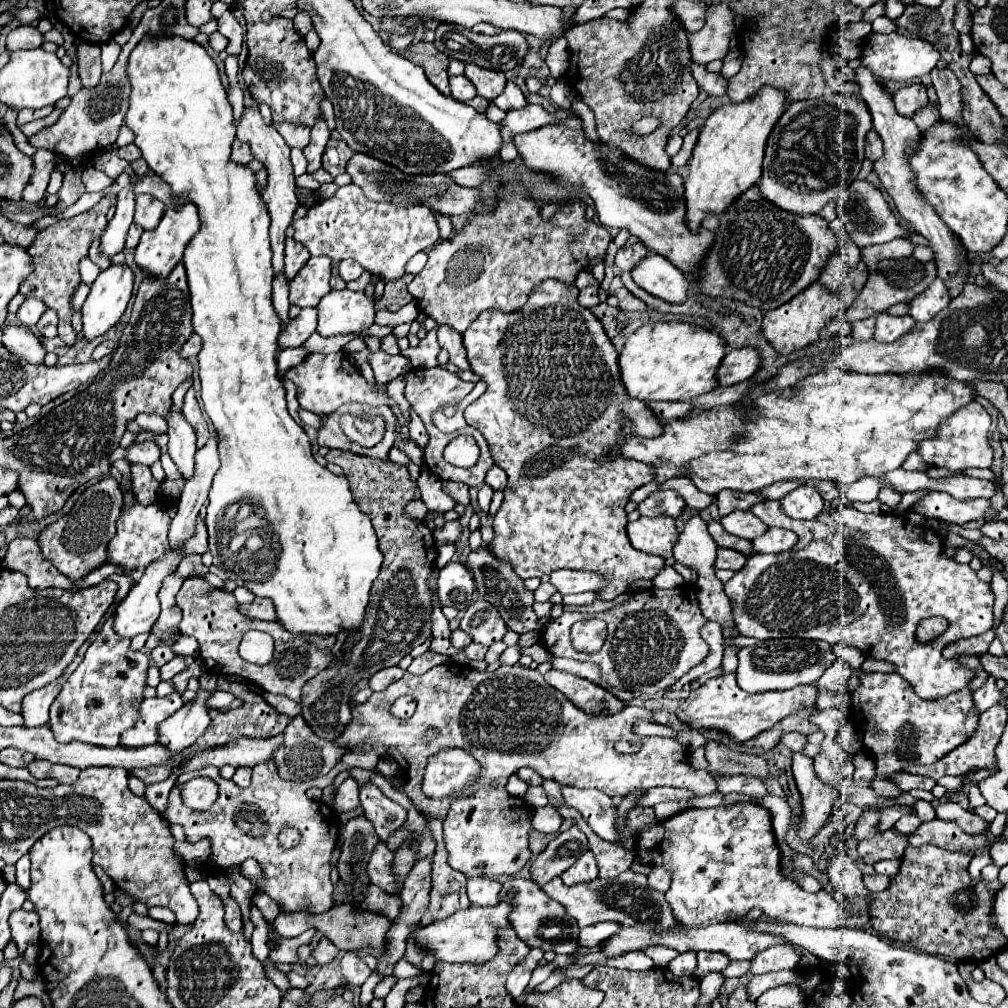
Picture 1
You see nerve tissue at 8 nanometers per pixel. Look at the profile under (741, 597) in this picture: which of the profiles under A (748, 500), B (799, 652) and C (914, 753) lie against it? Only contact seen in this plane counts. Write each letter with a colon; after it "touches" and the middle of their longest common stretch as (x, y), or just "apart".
A: touches (757, 503)
B: touches (798, 637)
C: touches (922, 697)

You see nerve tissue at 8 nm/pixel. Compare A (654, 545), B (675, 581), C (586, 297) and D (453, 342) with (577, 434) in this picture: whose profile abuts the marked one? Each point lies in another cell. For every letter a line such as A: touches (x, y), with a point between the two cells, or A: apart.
A: touches (639, 549)
B: touches (658, 573)
C: touches (578, 301)
D: touches (465, 351)

